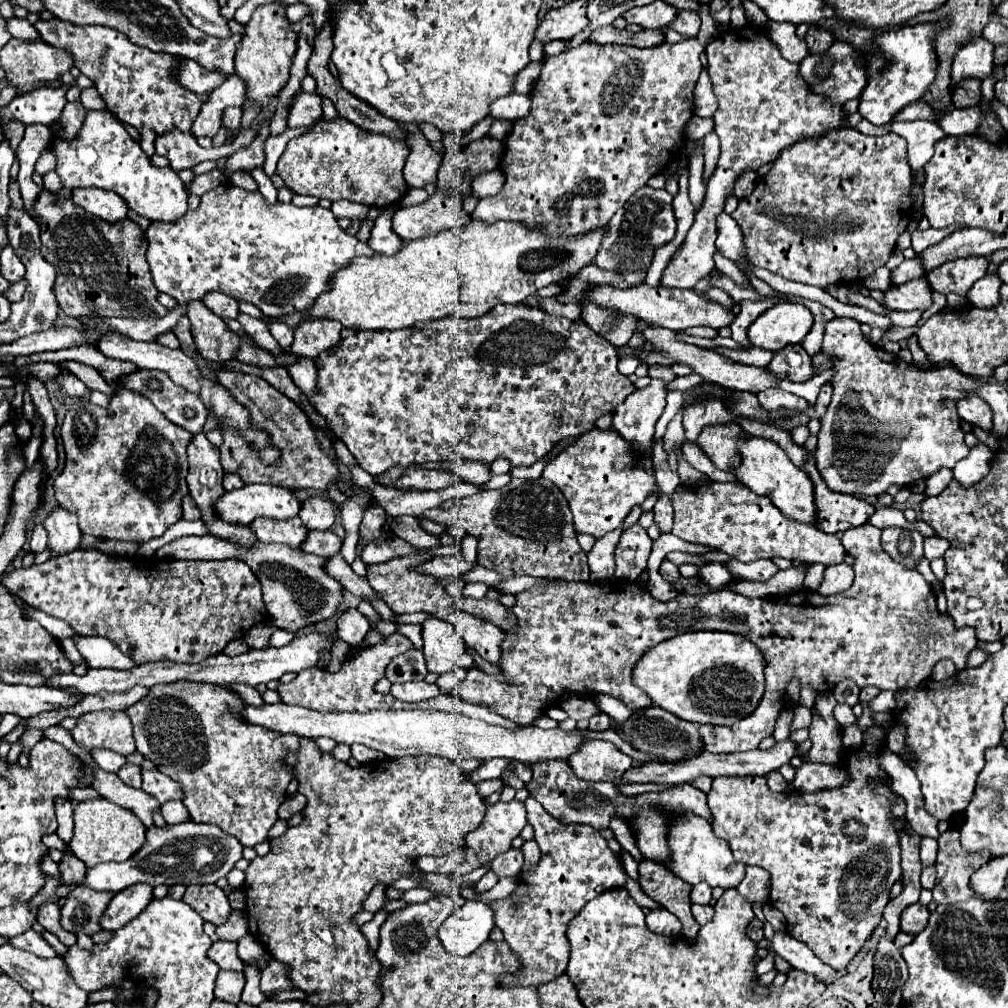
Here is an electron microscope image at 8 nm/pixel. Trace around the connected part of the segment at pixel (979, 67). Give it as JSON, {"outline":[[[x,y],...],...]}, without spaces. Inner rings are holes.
{"outline":[[[982,38],[968,42],[954,56],[950,90],[954,88],[954,84],[958,84],[958,80],[966,80],[968,76],[984,80],[988,74],[992,74],[992,66],[994,66],[994,46],[990,42],[984,42]]]}

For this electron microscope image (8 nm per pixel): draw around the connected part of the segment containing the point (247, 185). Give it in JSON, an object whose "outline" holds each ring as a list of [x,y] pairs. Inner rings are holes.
{"outline":[[[238,170],[234,174],[230,174],[230,182],[238,188],[244,188],[244,190],[256,190],[256,180],[250,176],[250,172],[244,172],[244,170]]]}

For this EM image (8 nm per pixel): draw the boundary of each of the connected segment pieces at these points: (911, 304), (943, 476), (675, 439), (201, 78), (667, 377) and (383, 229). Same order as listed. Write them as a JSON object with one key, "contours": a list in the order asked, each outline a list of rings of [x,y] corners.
{"contours":[[[[916,278],[908,284],[890,286],[884,296],[884,306],[890,310],[928,310],[932,306],[932,286],[928,278]]],[[[942,468],[936,474],[932,474],[930,478],[926,478],[926,494],[940,494],[952,480],[952,470],[950,468]]],[[[682,410],[672,418],[668,430],[664,434],[664,452],[672,454],[676,444],[684,444],[684,426],[682,426]]],[[[184,60],[180,64],[178,82],[184,84],[186,88],[192,88],[192,92],[196,94],[212,92],[214,88],[224,84],[224,80],[228,80],[224,72],[208,72],[206,68],[200,68],[200,64],[196,64],[194,60]]],[[[652,365],[650,368],[648,368],[650,372],[650,378],[658,378],[658,380],[662,380],[662,382],[672,382],[676,376],[674,376],[674,372],[668,368],[668,366],[664,365]]],[[[384,208],[376,218],[376,226],[372,228],[372,234],[368,238],[368,246],[374,252],[392,254],[398,252],[402,246],[402,240],[392,232],[392,212],[394,208]]]]}

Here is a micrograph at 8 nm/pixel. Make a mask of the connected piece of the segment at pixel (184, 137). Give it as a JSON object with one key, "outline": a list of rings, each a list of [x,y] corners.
{"outline":[[[248,127],[241,130],[232,144],[205,149],[198,146],[192,134],[182,134],[174,130],[170,134],[156,138],[156,152],[170,160],[170,168],[174,172],[180,172],[186,168],[194,168],[198,162],[204,162],[204,160],[229,157],[241,148],[248,147],[257,135],[255,130]]]}

